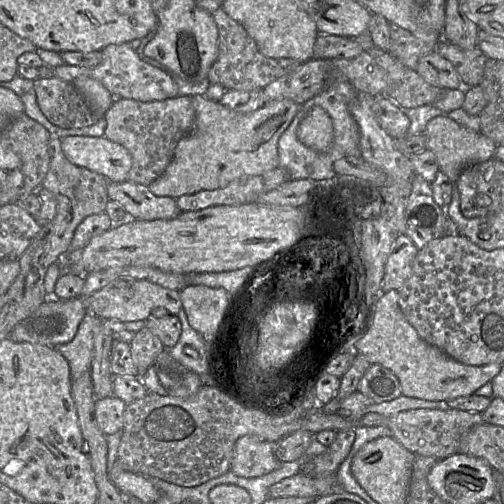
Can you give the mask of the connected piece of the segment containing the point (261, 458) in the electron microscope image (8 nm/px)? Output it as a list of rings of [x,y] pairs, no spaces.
[[[257,436],[239,438],[234,445],[230,471],[243,478],[255,478],[278,469],[285,462],[275,456],[277,443]]]

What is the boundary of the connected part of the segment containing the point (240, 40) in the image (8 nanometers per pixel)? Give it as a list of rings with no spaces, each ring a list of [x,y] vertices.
[[[221,6],[212,13],[212,17],[218,30],[218,55],[208,71],[209,84],[220,84],[225,89],[238,91],[263,89],[268,84],[295,71],[302,64],[292,58],[264,56],[245,28],[232,19]]]

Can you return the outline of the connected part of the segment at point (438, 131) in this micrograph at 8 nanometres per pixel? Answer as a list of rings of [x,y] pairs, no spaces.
[[[447,114],[432,118],[427,123],[423,134],[426,137],[427,149],[431,150],[437,158],[440,171],[447,175],[452,182],[455,182],[467,167],[495,157],[498,146],[488,136],[460,125]]]

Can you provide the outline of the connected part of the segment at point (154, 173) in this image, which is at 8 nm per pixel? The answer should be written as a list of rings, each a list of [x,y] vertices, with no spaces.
[[[177,96],[152,102],[114,97],[114,102],[103,118],[106,120],[104,136],[122,145],[132,157],[127,181],[148,186],[164,173],[173,158],[177,144],[192,130],[195,108],[192,96]]]

